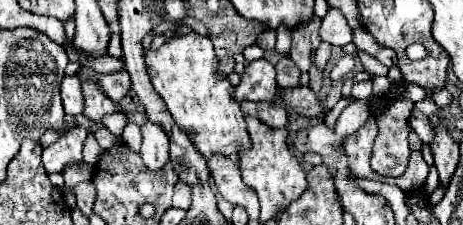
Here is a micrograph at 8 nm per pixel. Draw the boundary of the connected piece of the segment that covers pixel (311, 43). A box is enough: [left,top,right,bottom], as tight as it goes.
[290,16,322,73]

